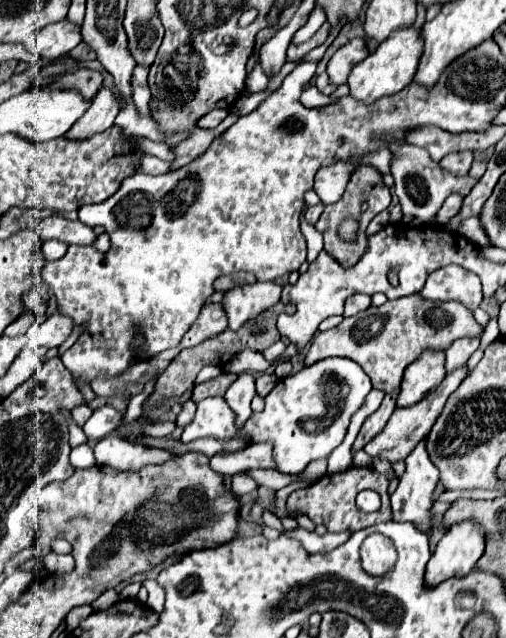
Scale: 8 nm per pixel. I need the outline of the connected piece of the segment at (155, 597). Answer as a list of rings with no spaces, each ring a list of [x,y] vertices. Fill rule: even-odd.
[[[145,581],[143,587],[149,591],[149,599],[147,599],[147,605],[155,611],[155,613],[163,613],[163,603],[165,603],[165,591],[157,585],[157,581]]]

